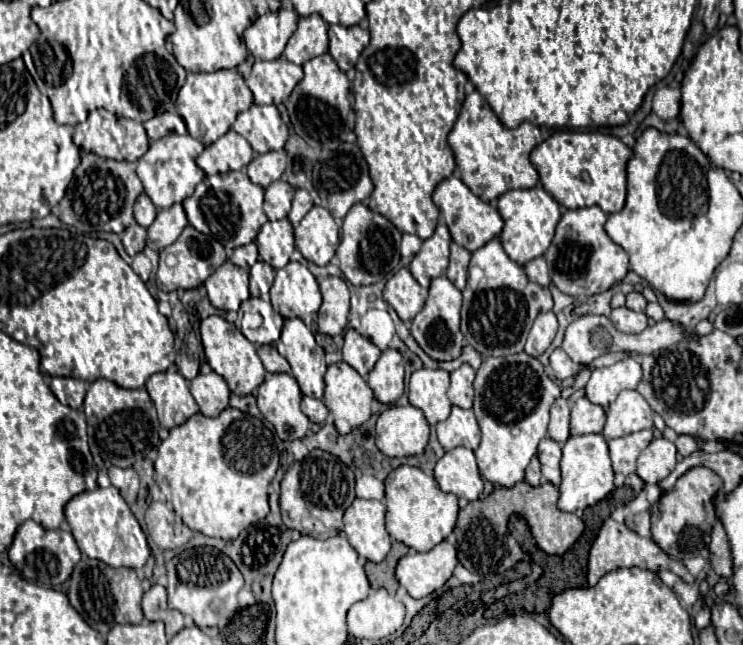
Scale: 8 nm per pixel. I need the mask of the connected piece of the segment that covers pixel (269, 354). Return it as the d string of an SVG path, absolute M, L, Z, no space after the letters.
M274 344L260 346L260 348L258 348L258 356L260 356L260 360L262 360L262 364L264 364L264 368L266 368L268 372L272 372L272 374L278 374L278 372L288 374L288 372L290 372L288 360L278 354L278 350L276 350Z

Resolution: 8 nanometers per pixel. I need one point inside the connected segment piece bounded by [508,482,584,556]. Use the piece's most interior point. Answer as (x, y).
(555, 532)

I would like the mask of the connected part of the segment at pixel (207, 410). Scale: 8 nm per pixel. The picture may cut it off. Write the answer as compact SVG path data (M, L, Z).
M210 372L206 376L198 374L190 382L190 392L204 416L218 416L224 408L228 408L228 400L230 400L228 384L216 372Z

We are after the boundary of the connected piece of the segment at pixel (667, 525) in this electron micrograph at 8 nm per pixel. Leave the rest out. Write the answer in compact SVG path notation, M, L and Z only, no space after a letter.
M696 466L688 470L684 476L678 478L672 492L662 494L658 502L660 518L652 522L652 540L674 560L684 560L694 556L708 558L710 532L712 532L712 524L716 522L714 498L720 496L720 492L722 492L722 480L720 476L716 476L716 472L704 466Z

